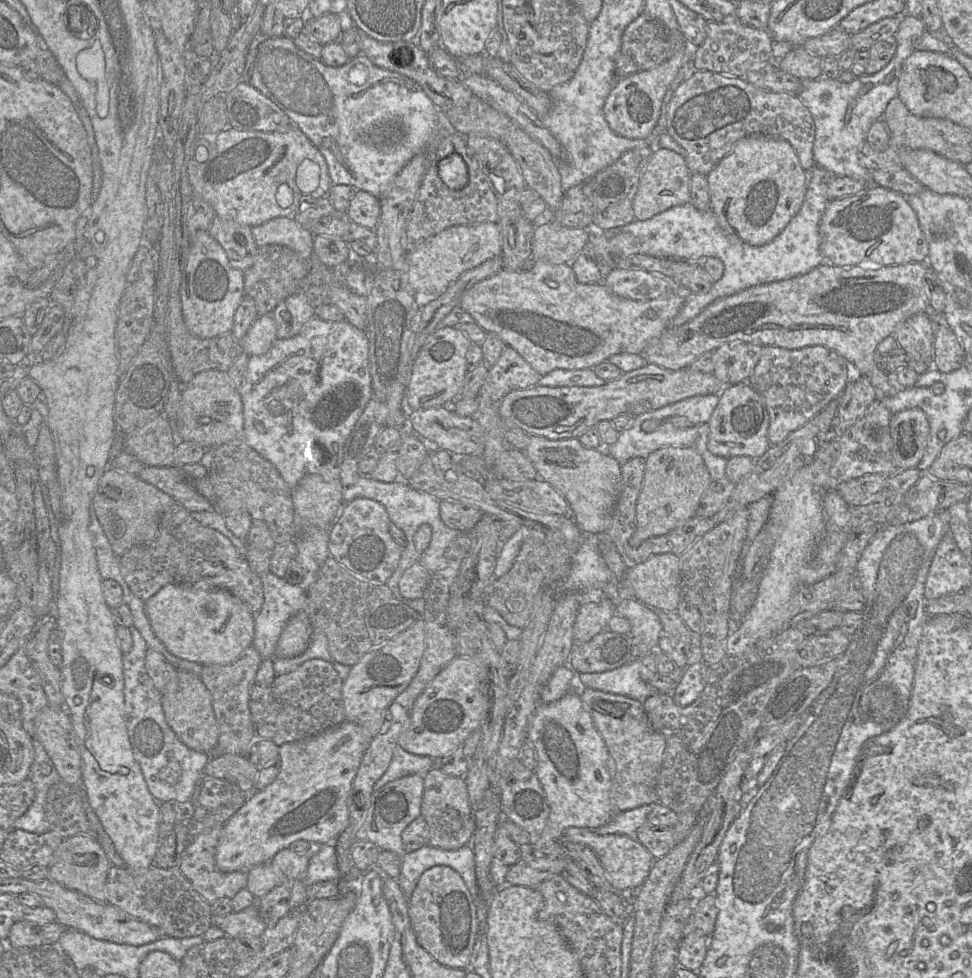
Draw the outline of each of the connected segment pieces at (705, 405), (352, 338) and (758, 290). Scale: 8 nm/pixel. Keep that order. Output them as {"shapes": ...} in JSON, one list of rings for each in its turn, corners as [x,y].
{"shapes":[[[[717,394],[689,397],[666,405],[652,413],[651,420],[668,420],[674,416],[686,417],[692,426],[708,423],[719,401]]],[[[315,316],[295,337],[277,339],[266,353],[250,356],[240,394],[244,414],[241,438],[276,466],[290,489],[307,475],[338,479],[338,455],[373,396],[367,334],[346,319],[325,321]]],[[[913,262],[900,265],[881,266],[878,269],[863,269],[860,266],[841,267],[832,265],[830,263],[822,263],[820,266],[811,270],[807,274],[787,280],[750,287],[734,295],[714,301],[704,308],[696,317],[688,320],[687,322],[679,326],[670,325],[667,327],[660,336],[654,339],[642,351],[641,356],[645,359],[646,363],[656,364],[666,369],[679,370],[688,368],[688,366],[702,354],[706,352],[713,352],[718,347],[730,342],[746,342],[762,346],[776,346],[785,349],[800,349],[808,346],[821,345],[834,350],[841,355],[849,363],[854,373],[868,377],[880,396],[888,396],[898,391],[898,389],[901,387],[896,385],[893,375],[879,367],[877,346],[886,337],[894,335],[897,329],[903,323],[905,323],[909,317],[919,313],[926,313],[930,317],[933,315],[933,311],[931,310],[929,302],[928,286],[925,280],[925,274],[928,268],[929,265],[927,262]]]]}

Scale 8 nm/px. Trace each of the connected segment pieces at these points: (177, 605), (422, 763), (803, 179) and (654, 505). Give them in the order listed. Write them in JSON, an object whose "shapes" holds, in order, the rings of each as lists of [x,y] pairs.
{"shapes":[[[[169,584],[145,602],[151,628],[174,656],[201,665],[228,665],[252,645],[255,615],[244,602],[207,584]]],[[[397,745],[388,769],[375,783],[374,791],[379,790],[391,781],[408,775],[418,774],[424,777],[441,760],[436,760],[429,756],[412,754]]],[[[766,135],[746,136],[740,139],[706,176],[711,211],[725,233],[737,236],[750,246],[765,245],[773,240],[799,211],[806,193],[807,175],[787,141]]],[[[662,447],[645,459],[642,488],[636,503],[636,530],[629,543],[636,547],[644,540],[669,533],[696,515],[700,499],[711,484],[703,458],[689,447]]]]}

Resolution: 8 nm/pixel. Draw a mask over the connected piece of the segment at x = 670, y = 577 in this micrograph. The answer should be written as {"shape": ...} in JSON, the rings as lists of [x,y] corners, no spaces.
{"shape":[[[672,553],[657,554],[627,570],[626,587],[619,587],[621,598],[634,597],[653,610],[677,611],[682,600],[680,589],[680,561]]]}

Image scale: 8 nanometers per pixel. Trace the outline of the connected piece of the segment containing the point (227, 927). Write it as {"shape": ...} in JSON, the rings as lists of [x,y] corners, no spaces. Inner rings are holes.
{"shape":[[[257,904],[240,912],[212,917],[212,926],[223,930],[226,936],[234,939],[243,936],[261,937],[267,926],[260,917]]]}

